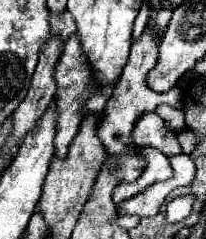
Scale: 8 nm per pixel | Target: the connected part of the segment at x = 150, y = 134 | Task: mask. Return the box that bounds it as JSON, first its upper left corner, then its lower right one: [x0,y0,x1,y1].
[132,111,182,155]

